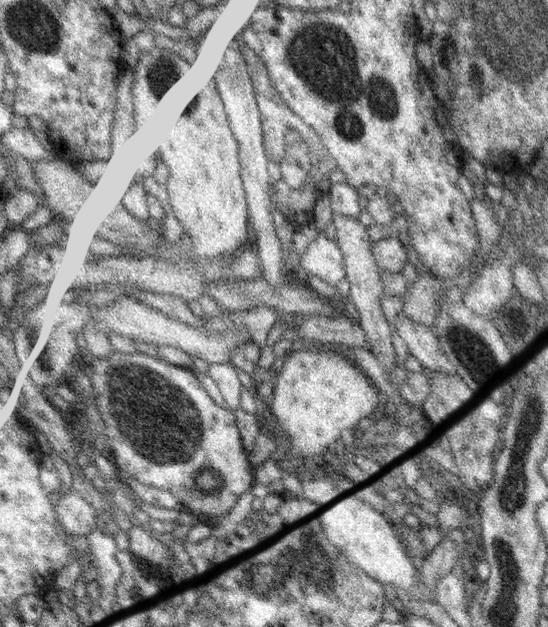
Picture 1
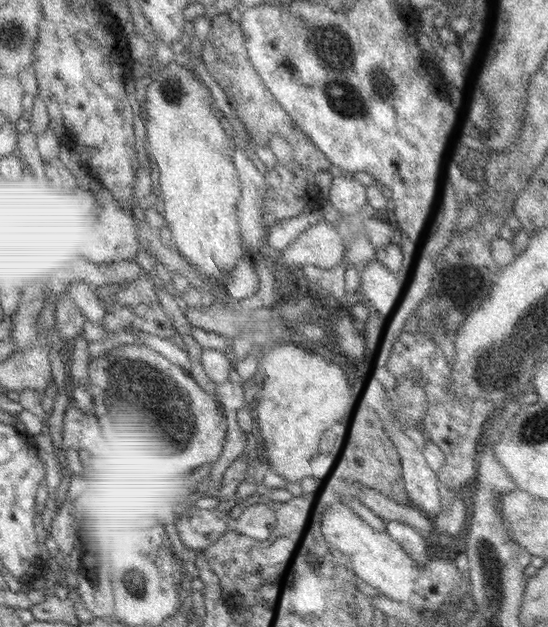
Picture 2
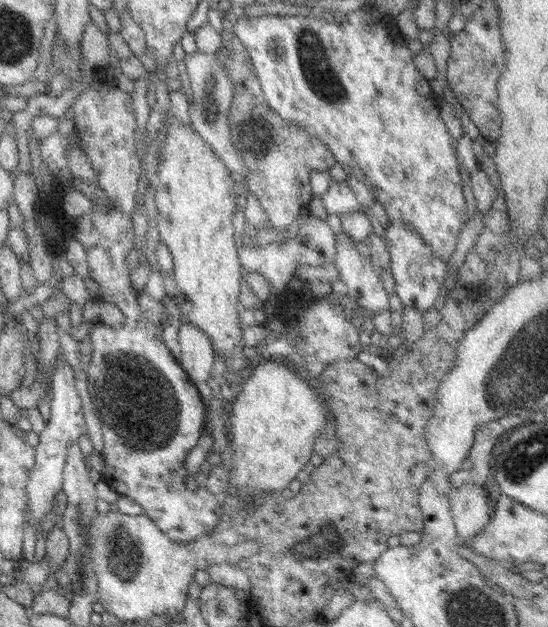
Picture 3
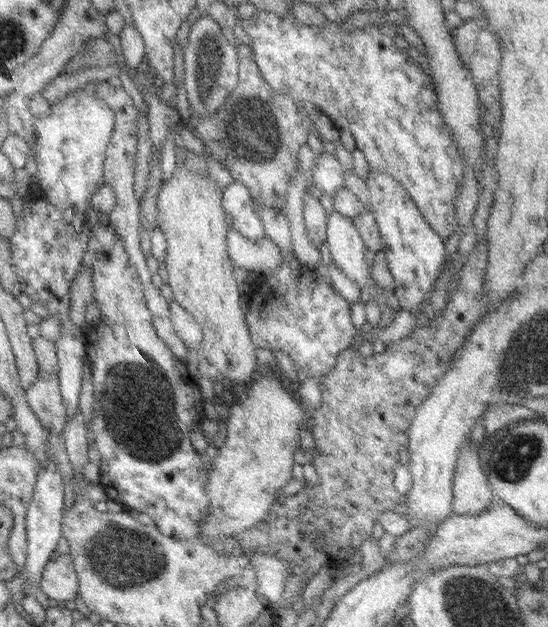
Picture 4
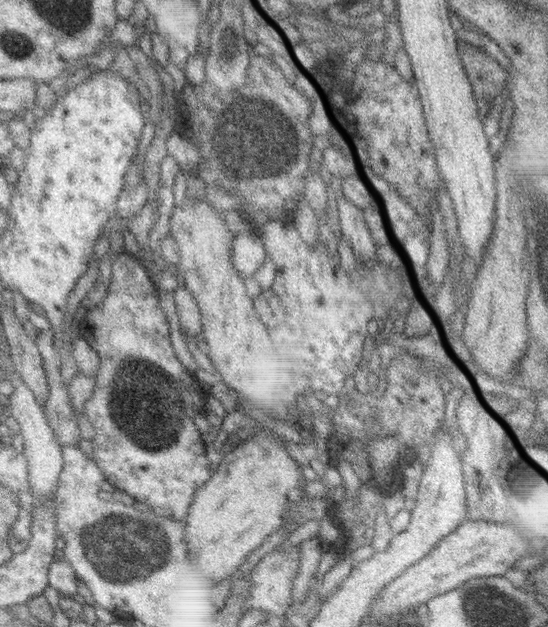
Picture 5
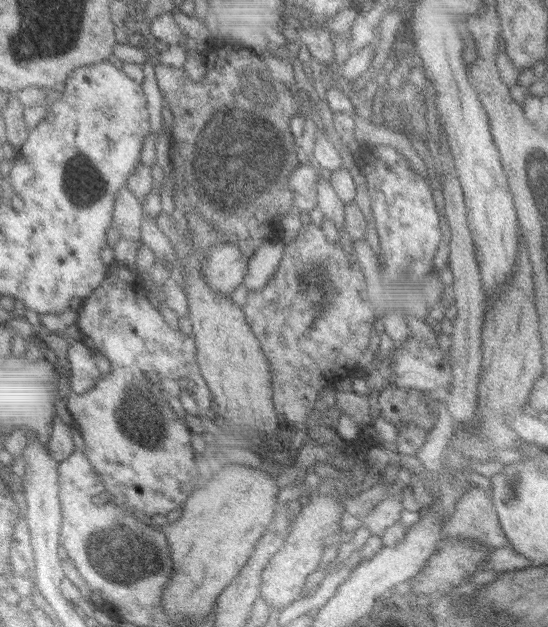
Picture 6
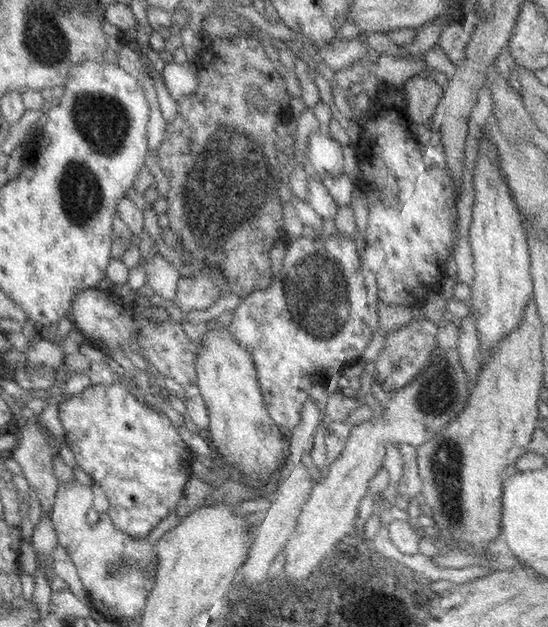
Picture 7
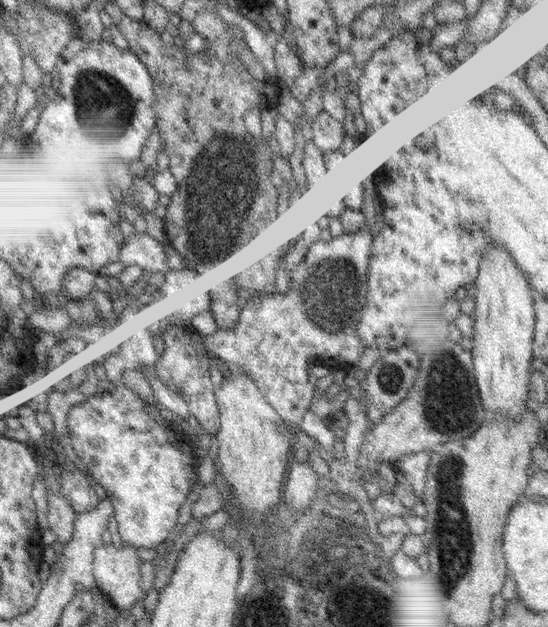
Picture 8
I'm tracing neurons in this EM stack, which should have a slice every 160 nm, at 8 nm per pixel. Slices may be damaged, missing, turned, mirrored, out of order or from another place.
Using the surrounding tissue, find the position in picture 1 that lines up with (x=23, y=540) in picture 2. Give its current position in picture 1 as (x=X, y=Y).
(x=33, y=550)

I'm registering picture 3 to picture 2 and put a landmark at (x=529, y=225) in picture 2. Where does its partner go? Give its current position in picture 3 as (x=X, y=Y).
(x=544, y=235)

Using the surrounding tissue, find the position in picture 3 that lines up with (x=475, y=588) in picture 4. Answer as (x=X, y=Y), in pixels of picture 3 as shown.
(x=479, y=597)

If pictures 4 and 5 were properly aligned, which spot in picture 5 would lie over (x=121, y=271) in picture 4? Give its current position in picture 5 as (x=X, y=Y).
(x=131, y=276)

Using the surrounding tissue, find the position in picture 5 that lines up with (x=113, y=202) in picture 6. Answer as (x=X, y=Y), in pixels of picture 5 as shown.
(x=119, y=198)

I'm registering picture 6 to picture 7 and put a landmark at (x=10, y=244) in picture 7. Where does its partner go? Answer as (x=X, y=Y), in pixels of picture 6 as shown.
(x=14, y=235)

